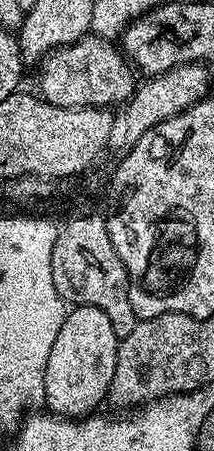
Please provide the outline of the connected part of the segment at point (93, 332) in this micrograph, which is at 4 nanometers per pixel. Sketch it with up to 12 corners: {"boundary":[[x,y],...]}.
{"boundary":[[73,306],[44,371],[45,408],[91,416],[119,340],[100,307]]}

